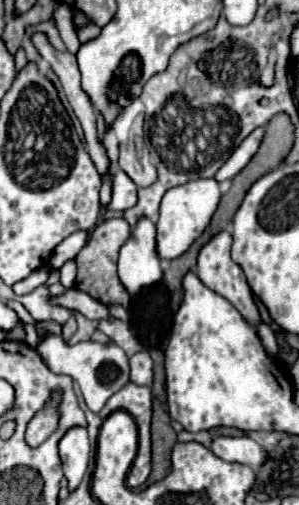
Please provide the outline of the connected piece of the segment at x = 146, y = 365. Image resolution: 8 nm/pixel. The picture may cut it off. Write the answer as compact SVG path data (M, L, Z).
M137 352L129 358L129 366L131 366L131 382L135 384L143 384L143 386L151 386L153 382L153 360L149 358L147 352Z

